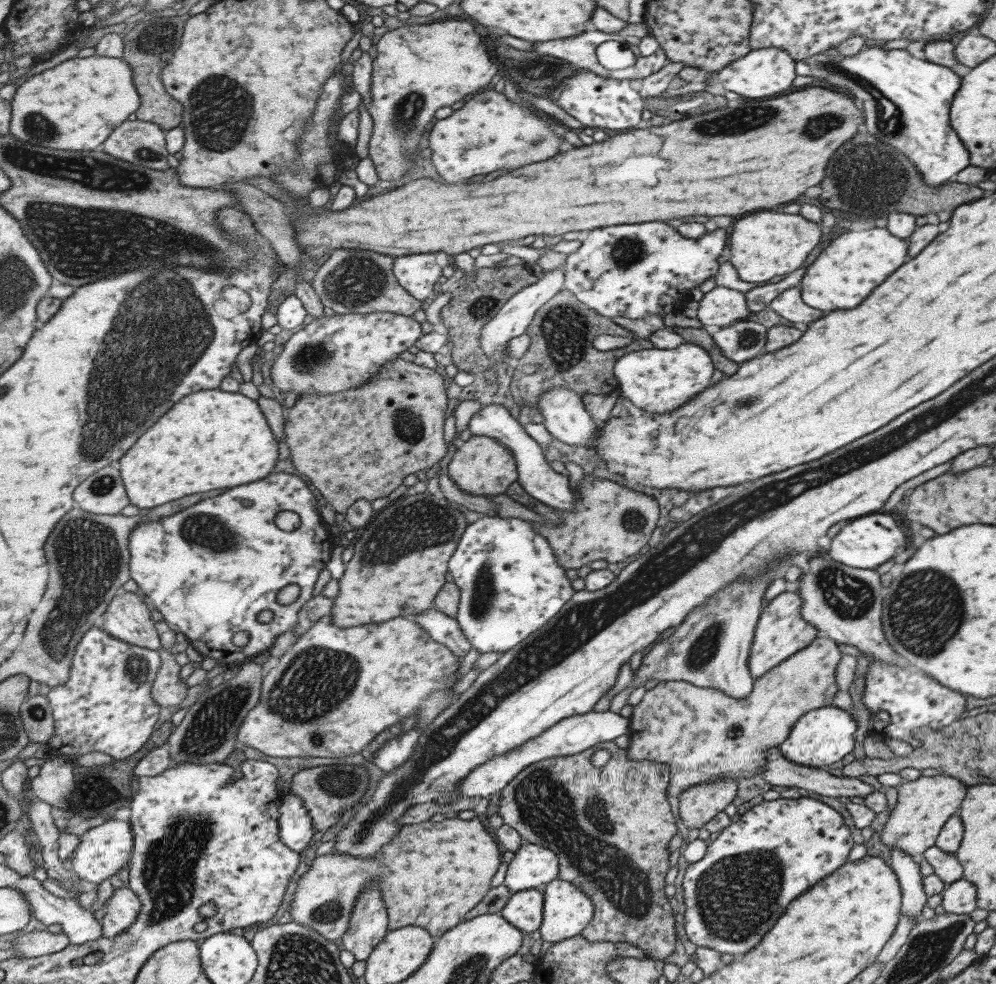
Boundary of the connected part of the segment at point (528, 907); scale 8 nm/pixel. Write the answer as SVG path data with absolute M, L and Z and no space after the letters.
M536 889L514 892L499 912L511 927L517 928L524 935L539 930L542 920L543 893Z

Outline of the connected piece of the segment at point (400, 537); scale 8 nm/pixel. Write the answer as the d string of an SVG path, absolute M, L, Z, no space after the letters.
M424 492L422 494L406 493L404 496L397 498L393 502L390 502L386 507L382 508L379 512L376 512L373 517L365 525L365 529L361 532L361 536L357 538L355 546L353 546L353 558L345 564L345 572L339 580L339 594L335 596L335 600L332 604L330 614L332 623L335 623L341 628L349 628L350 626L361 626L369 623L381 623L383 620L391 620L395 617L411 617L415 614L423 613L432 607L433 599L439 592L439 589L446 583L445 573L448 570L448 561L453 551L456 549L458 540L463 534L465 527L467 526L465 516L453 504L449 504L446 499L435 498L431 494Z

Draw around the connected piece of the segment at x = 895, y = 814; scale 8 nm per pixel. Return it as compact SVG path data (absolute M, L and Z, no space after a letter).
M947 775L922 776L901 782L896 787L896 804L880 833L880 842L891 850L897 847L919 859L922 852L935 844L936 836L946 820L957 812L966 795L964 784Z

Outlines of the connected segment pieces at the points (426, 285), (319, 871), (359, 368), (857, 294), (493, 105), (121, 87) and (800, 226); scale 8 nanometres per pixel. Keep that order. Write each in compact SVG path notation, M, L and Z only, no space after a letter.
M415 253L394 258L392 273L401 288L415 300L425 300L441 277L433 253Z
M474 816L469 820L458 817L432 822L427 819L419 824L403 825L391 837L390 843L383 846L372 857L334 855L327 853L316 856L308 870L299 877L293 901L289 905L291 922L315 930L325 940L340 938L348 926L349 914L358 894L368 886L370 880L378 880L380 897L387 914L387 931L414 925L423 928L429 936L437 939L443 932L461 922L465 913L483 898L490 889L491 878L499 866L499 851L493 838L483 829Z
M390 312L321 315L284 342L283 349L273 359L269 376L284 393L295 392L299 396L306 392L342 392L376 376L388 360L398 358L421 335L419 323L412 317Z
M885 227L847 231L832 240L806 267L805 276L799 284L801 300L807 306L825 312L855 308L877 284L905 262L908 247L904 239L892 236Z
M485 90L446 118L433 121L427 134L427 146L431 150L433 168L445 184L489 174L499 168L507 172L517 166L553 158L561 152L559 144L563 139L548 125L553 118L525 114L518 105L503 98L499 92Z
M90 55L73 57L52 68L28 77L15 90L10 101L10 123L8 132L21 142L37 144L55 150L93 150L97 148L129 114L140 105L140 98L132 83L130 64L123 59Z
M768 209L755 212L755 214L749 214L749 216L737 220L737 222L733 224L733 230L731 230L731 227L728 229L728 261L736 270L738 279L743 280L743 282L759 284L759 282L766 283L772 278L775 280L779 279L791 272L791 270L798 269L799 266L801 266L801 262L803 262L803 260L809 256L809 252L817 246L819 237L823 234L820 229L817 223L805 220L805 218L799 216L799 213L777 214L776 210Z

